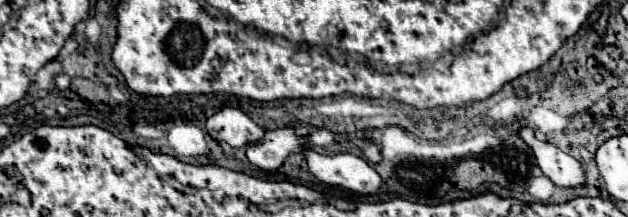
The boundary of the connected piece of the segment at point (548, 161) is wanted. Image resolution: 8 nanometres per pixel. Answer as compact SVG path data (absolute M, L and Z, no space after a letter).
M522 127L518 131L518 135L532 149L540 169L554 185L576 187L576 185L584 183L582 167L574 157L566 155L564 151L554 147L554 143L550 143L550 141L540 141L534 135L534 129L530 129L530 127Z

